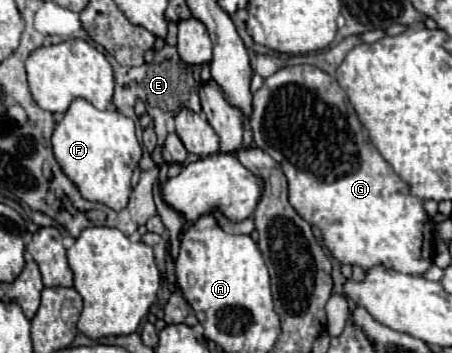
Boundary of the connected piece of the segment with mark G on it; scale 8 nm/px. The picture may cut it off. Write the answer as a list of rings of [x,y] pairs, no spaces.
[[[296,65],[276,71],[264,79],[264,85],[254,93],[250,125],[254,131],[254,145],[266,151],[282,167],[288,179],[290,205],[316,225],[322,233],[326,249],[340,263],[360,265],[370,269],[384,265],[408,275],[424,275],[432,265],[434,229],[432,219],[424,211],[424,201],[410,195],[408,185],[394,173],[380,151],[368,139],[368,131],[358,121],[346,91],[328,73],[314,65]]]

